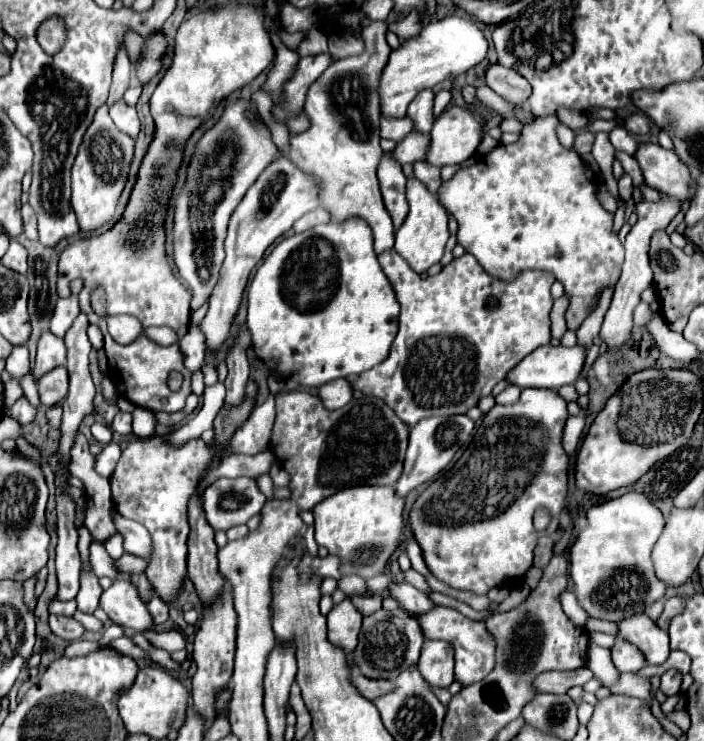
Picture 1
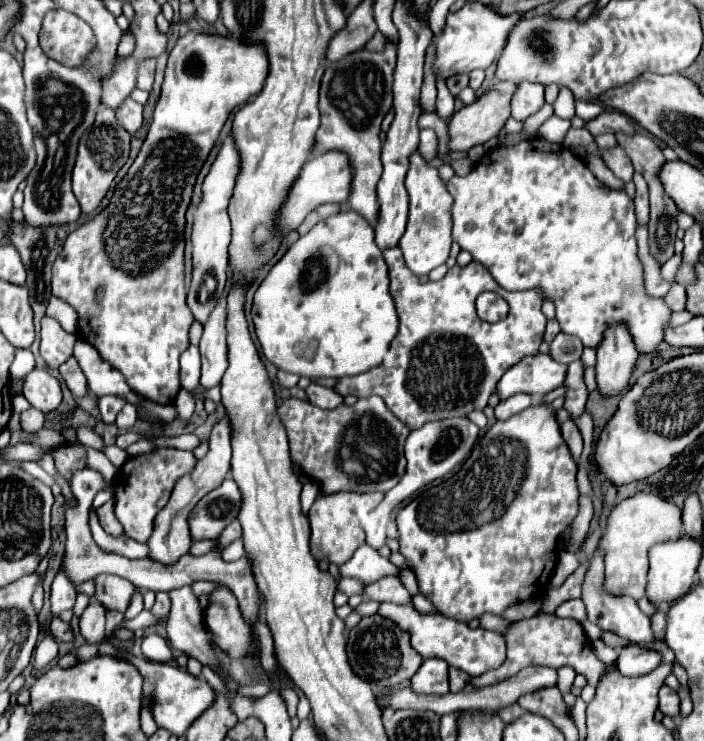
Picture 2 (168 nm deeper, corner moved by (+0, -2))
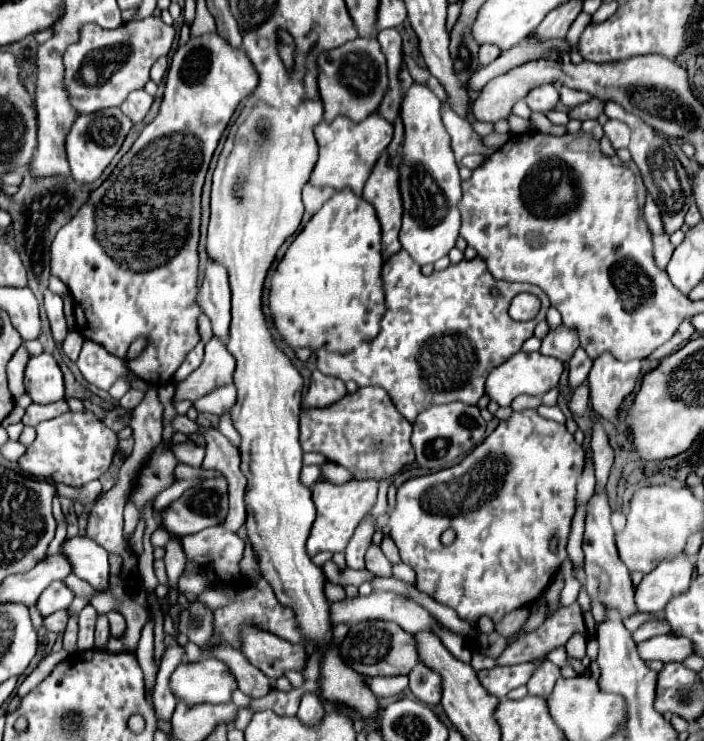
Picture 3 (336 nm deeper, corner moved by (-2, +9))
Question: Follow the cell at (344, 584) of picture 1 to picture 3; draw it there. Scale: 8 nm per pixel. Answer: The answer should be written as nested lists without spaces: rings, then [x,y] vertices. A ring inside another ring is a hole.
[[[371,543],[371,547],[367,549],[367,555],[365,555],[365,563],[371,573],[375,573],[379,577],[391,577],[391,563],[387,561],[387,557],[379,549],[379,545]]]

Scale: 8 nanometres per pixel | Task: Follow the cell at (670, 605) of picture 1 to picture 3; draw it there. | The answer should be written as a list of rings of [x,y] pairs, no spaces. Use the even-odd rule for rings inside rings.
[[[651,619],[647,623],[643,623],[635,633],[633,633],[633,641],[639,645],[651,637],[657,637],[657,635],[665,635],[669,633],[669,625],[667,621],[659,621],[659,619]]]

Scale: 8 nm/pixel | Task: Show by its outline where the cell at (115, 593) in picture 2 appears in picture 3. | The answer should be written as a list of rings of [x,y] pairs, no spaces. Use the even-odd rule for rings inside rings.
[[[77,535],[61,543],[61,553],[71,561],[71,569],[79,579],[85,579],[97,591],[108,588],[109,553],[101,545],[97,545],[89,537]]]

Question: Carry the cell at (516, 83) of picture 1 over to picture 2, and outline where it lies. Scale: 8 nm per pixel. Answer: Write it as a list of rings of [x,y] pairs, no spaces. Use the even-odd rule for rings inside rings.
[[[517,82],[517,90],[511,98],[511,116],[515,120],[525,120],[527,116],[535,114],[543,106],[543,92],[541,84],[533,82]]]

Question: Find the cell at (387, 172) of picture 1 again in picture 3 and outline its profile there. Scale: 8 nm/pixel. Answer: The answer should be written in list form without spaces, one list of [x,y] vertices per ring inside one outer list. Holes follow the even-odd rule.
[[[387,153],[381,155],[377,161],[365,189],[363,197],[375,207],[381,229],[383,229],[383,241],[381,241],[381,255],[383,259],[389,259],[395,255],[395,251],[401,249],[399,245],[399,229],[401,229],[401,195],[399,195],[399,173],[397,173],[397,161],[391,165],[387,163]]]

